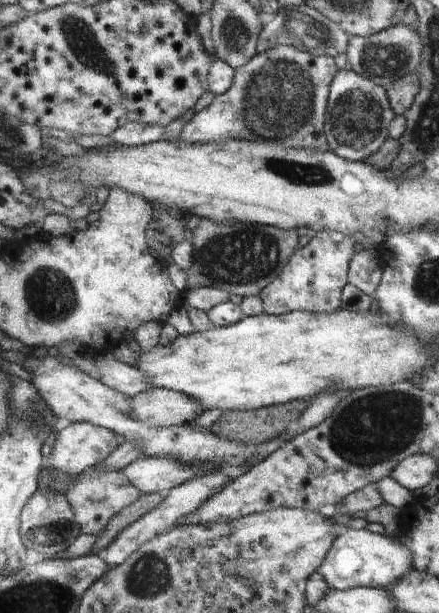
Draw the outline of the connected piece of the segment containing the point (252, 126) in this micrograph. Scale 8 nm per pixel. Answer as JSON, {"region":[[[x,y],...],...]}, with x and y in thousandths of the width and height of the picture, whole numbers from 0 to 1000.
{"region":[[[631,73],[620,80],[585,85],[565,103],[535,113],[524,145],[508,153],[494,153],[469,178],[446,183],[408,223],[396,228],[462,235],[535,227],[569,230],[601,227],[636,230],[656,241],[706,241],[731,248],[752,245],[738,220],[738,201],[747,175],[747,142],[761,122],[765,103],[752,91],[720,91],[702,83],[683,83],[667,73]]]}

